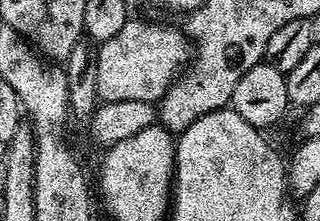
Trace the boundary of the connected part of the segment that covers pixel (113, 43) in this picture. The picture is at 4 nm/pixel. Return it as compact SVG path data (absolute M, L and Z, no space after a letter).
M130 17L110 41L99 44L94 55L97 100L146 101L155 104L170 89L182 69L187 68L194 48L185 32L164 23L143 23Z

